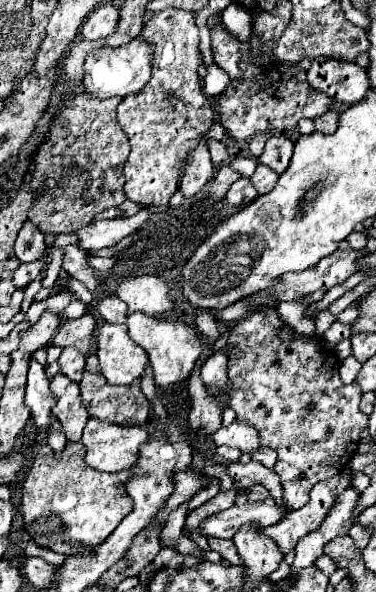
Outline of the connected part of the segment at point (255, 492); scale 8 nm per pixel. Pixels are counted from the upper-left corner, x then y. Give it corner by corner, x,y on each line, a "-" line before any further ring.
252,485
252,487
248,487
248,501
250,501
250,503
262,501
262,499
266,499
266,497
270,497
270,491
268,491
264,485

